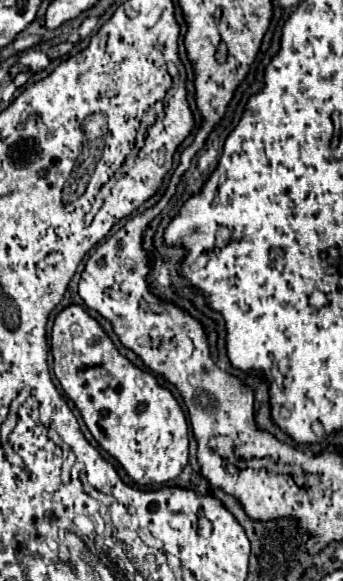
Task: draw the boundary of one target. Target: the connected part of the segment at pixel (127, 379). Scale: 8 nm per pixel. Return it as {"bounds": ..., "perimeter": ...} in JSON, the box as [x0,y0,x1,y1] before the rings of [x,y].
{"bounds":[52,304,188,486],"perimeter":[[[70,304],[58,312],[52,326],[52,356],[54,356],[54,376],[60,382],[62,390],[70,396],[74,406],[80,410],[88,430],[94,440],[108,450],[128,472],[128,476],[146,486],[146,484],[166,484],[176,478],[188,464],[188,422],[182,406],[166,390],[152,372],[146,372],[134,366],[126,356],[118,352],[108,332],[100,326],[98,320],[90,318],[88,310],[80,304]]]}

